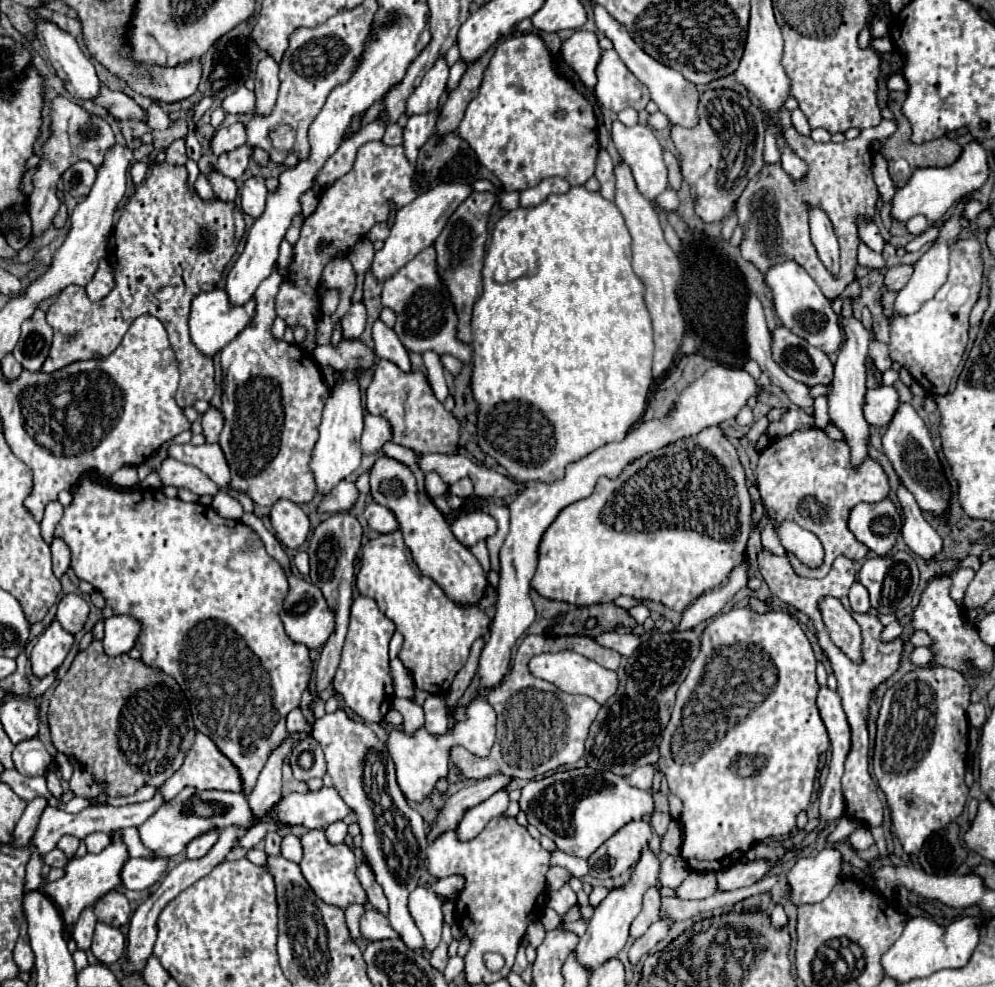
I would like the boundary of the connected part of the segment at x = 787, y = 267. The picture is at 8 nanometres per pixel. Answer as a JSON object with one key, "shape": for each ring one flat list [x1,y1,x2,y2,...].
{"shape":[[784,260,776,266,770,266,768,272,764,274,764,278,766,278,768,288,772,290,774,310,778,314,782,326,786,326,796,336,804,338,808,344,820,348,826,354,836,352,840,348,842,332,838,326,838,316,832,310,832,302,820,292,816,282,808,276,808,272,800,264,796,264,792,260]]}

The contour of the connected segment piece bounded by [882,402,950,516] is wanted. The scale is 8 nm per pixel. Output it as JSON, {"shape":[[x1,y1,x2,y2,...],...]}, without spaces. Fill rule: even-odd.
{"shape":[[902,402,896,408,896,414,892,416,892,422,888,424,886,434,882,436,882,444,884,444,884,454,892,462,902,484,914,494,918,506,926,512,932,512,934,516,942,516,944,510,948,508,950,486,944,476,942,464,936,456,934,444,930,440,930,432,926,428,924,420,918,416,918,412,912,408,912,404]]}

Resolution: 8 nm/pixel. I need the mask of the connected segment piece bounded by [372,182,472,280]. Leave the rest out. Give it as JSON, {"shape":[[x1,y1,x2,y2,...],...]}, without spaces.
{"shape":[[450,182,444,186,434,186,428,192,420,194,412,204,400,208,396,212,396,222,390,228,390,236,384,242,384,248,376,252,374,256,374,264,372,264,372,272,374,278,378,280,386,280,392,274,396,274,396,270,400,270,404,264,408,264,418,252,422,252,426,246,434,244,434,240,438,238,438,234,442,232,442,228,446,226,448,218,452,216,452,212,472,194,472,186,470,184,462,184,462,182]]}

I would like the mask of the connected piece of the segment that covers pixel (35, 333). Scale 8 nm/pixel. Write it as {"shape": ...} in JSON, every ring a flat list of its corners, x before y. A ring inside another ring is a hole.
{"shape":[[38,308,32,318,22,324,20,340,14,348,16,360,30,372,42,368,52,344,52,328,46,322,46,314]]}

